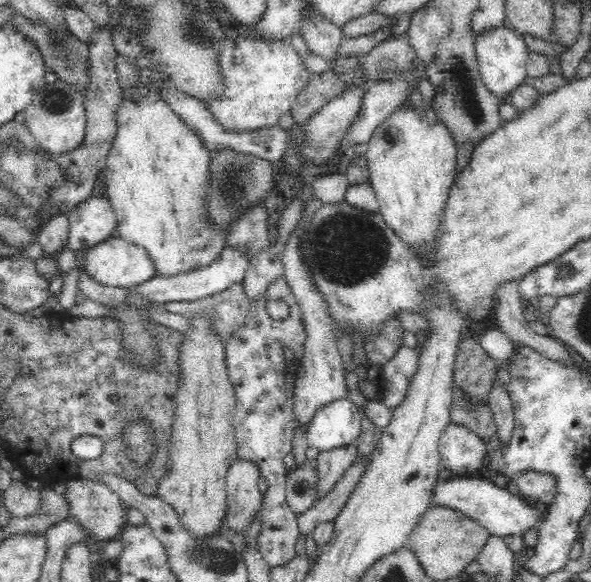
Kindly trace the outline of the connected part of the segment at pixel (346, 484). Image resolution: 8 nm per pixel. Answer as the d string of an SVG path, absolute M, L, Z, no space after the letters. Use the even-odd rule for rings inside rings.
M367 457L365 462L352 464L323 498L317 499L311 508L296 517L299 535L307 537L319 523L335 520L348 501L352 490L357 486L358 480L363 476L369 461Z

